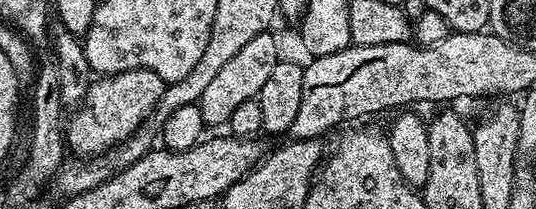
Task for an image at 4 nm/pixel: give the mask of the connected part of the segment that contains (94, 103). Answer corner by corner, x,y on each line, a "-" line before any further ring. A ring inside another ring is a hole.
132,69
94,80
70,123
65,127
66,144
76,156
88,159
102,156
126,141
145,124
155,103
162,97
166,82
150,69

